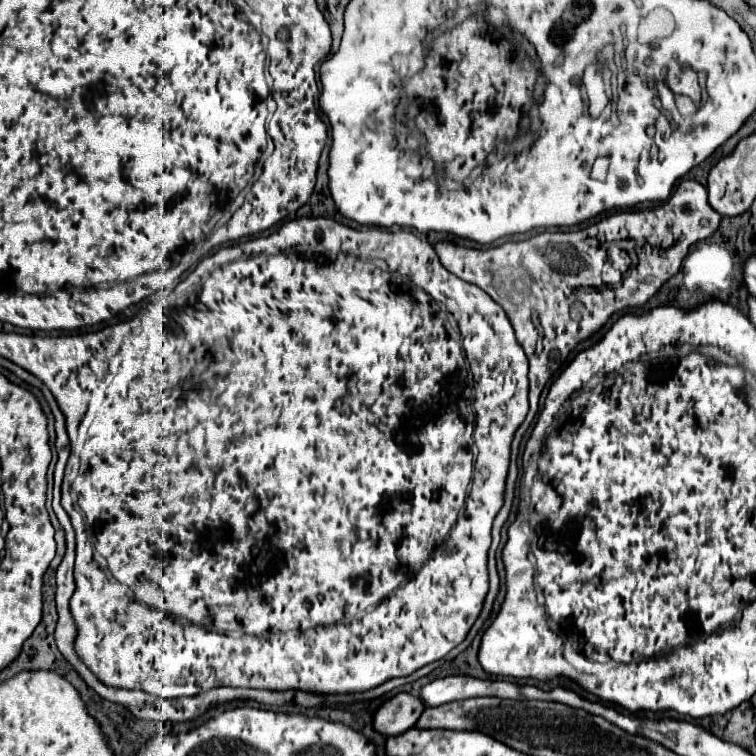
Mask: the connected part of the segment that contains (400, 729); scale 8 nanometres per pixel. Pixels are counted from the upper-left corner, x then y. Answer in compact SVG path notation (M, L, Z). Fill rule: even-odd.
M400 693L386 701L374 715L374 729L382 735L400 735L416 725L426 705L420 697Z

